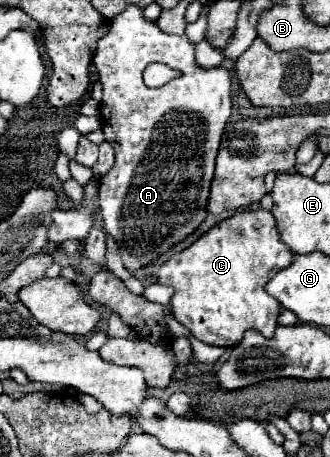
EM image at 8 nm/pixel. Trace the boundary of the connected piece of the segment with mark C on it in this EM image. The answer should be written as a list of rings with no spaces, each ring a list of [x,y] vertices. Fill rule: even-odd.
[[[247,209],[217,223],[191,247],[163,263],[159,283],[175,289],[173,315],[195,339],[215,347],[235,347],[247,329],[273,337],[281,303],[265,291],[265,285],[291,263],[293,251],[277,237],[273,215],[265,209]]]

